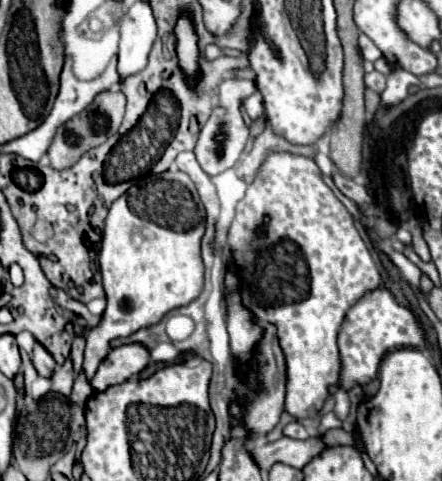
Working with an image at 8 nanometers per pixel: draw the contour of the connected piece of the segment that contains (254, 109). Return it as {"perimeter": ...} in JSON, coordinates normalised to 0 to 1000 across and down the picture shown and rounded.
{"perimeter":[[[584,187],[572,193],[568,202],[559,202],[550,214],[554,214],[554,231],[559,231],[559,239],[568,243],[568,252],[600,247],[597,210]]]}

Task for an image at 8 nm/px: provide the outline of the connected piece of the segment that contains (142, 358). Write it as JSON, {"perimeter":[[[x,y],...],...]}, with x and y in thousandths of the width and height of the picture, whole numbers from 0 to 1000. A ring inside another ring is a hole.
{"perimeter":[[[292,713],[292,717],[260,721],[229,751],[206,800],[215,813],[233,813],[247,800],[278,796],[292,784],[319,775],[333,755],[337,755],[337,726],[328,717]]]}

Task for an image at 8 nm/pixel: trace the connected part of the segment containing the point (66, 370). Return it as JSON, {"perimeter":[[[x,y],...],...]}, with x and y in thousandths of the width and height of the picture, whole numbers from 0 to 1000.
{"perimeter":[[[152,746],[138,763],[124,767],[120,784],[115,784],[115,796],[120,796],[120,813],[138,817],[138,821],[156,821],[161,817],[161,805],[165,805],[165,759],[161,759],[161,746]]]}

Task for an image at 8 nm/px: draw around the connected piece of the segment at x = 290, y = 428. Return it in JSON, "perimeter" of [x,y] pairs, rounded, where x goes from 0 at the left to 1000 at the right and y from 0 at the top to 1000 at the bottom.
{"perimeter":[[[658,875],[658,879],[640,892],[640,904],[649,904],[649,909],[667,909],[667,913],[695,913],[695,909],[699,909],[695,892],[690,892],[676,875]]]}

